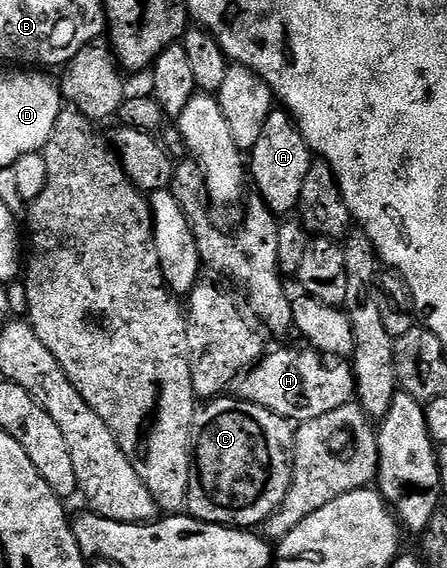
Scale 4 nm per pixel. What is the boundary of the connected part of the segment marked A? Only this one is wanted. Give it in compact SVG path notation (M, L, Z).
M273 110L262 126L262 135L250 149L250 180L256 183L259 199L265 206L284 218L295 213L302 198L302 181L306 179L306 170L310 170L314 153L302 138L300 127L284 110Z

